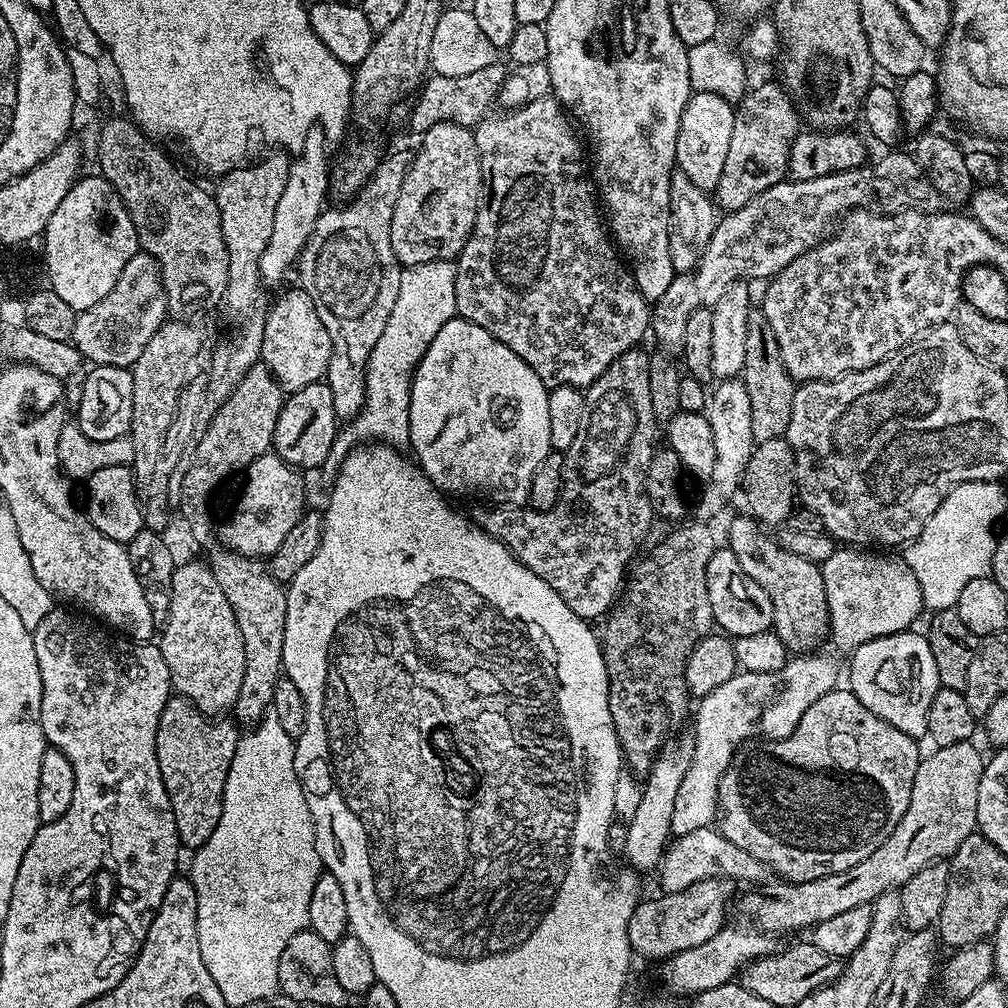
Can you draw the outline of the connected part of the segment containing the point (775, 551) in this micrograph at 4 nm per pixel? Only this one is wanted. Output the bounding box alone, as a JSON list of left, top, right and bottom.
[727,514,828,654]

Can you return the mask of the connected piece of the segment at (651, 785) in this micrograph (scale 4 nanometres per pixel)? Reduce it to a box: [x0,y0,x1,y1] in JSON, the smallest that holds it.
[623,735,693,874]

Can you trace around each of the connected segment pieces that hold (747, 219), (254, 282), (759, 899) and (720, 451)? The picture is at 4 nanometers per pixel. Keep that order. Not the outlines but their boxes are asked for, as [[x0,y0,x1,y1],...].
[[650,150,942,354],[214,156,289,333],[740,739,986,934],[695,378,757,522]]

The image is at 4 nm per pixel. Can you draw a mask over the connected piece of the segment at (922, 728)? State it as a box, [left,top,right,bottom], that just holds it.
[846,630,942,737]

